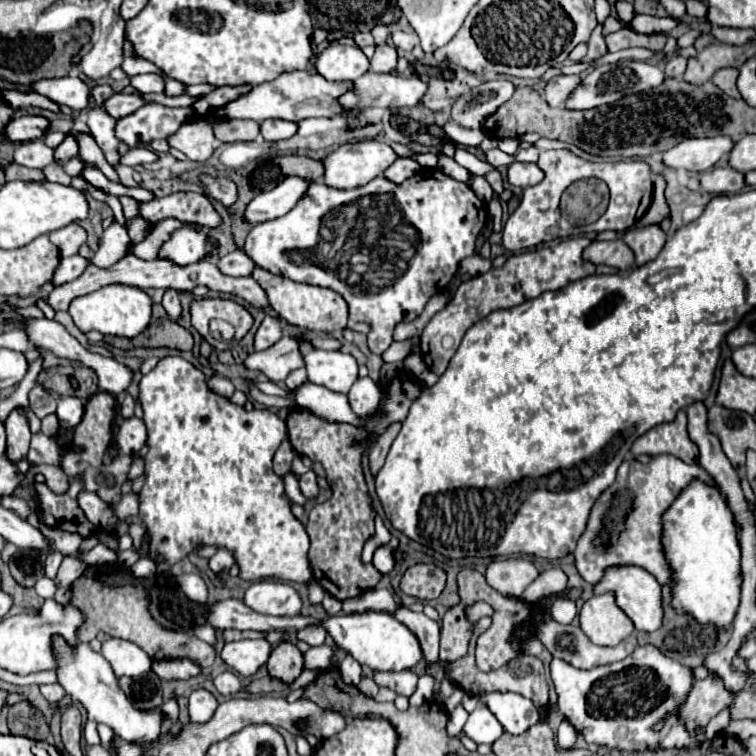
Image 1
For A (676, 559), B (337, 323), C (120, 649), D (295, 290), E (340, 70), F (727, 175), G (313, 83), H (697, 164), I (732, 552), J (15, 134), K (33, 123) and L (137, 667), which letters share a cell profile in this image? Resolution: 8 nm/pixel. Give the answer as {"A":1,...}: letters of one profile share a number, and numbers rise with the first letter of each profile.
{"A":1,"B":2,"C":3,"D":2,"E":4,"F":5,"G":6,"H":7,"I":1,"J":8,"K":8,"L":3}

